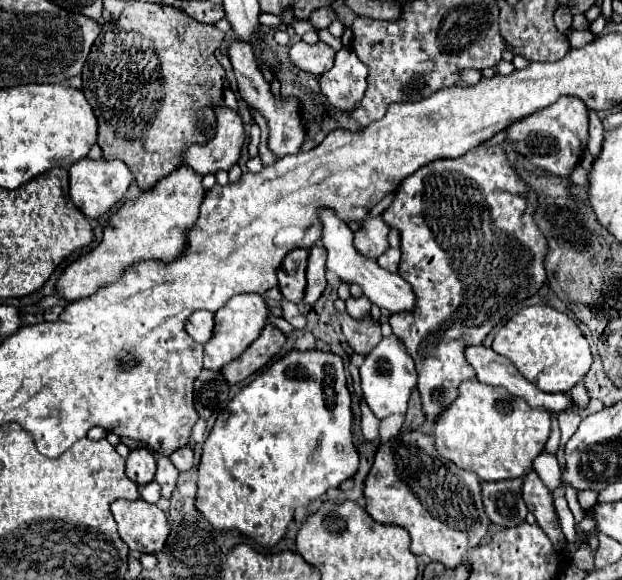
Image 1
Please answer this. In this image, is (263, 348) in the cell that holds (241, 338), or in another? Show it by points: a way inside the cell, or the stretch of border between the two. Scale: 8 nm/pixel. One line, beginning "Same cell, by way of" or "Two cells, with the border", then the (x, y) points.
Two cells, with the border (221, 372), (224, 365), (230, 364), (230, 361), (237, 360), (261, 336), (262, 329), (267, 322)

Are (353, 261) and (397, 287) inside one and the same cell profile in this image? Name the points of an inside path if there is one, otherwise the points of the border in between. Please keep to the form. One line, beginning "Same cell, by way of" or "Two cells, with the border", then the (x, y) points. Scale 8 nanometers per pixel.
Same cell, by way of (378, 283)

